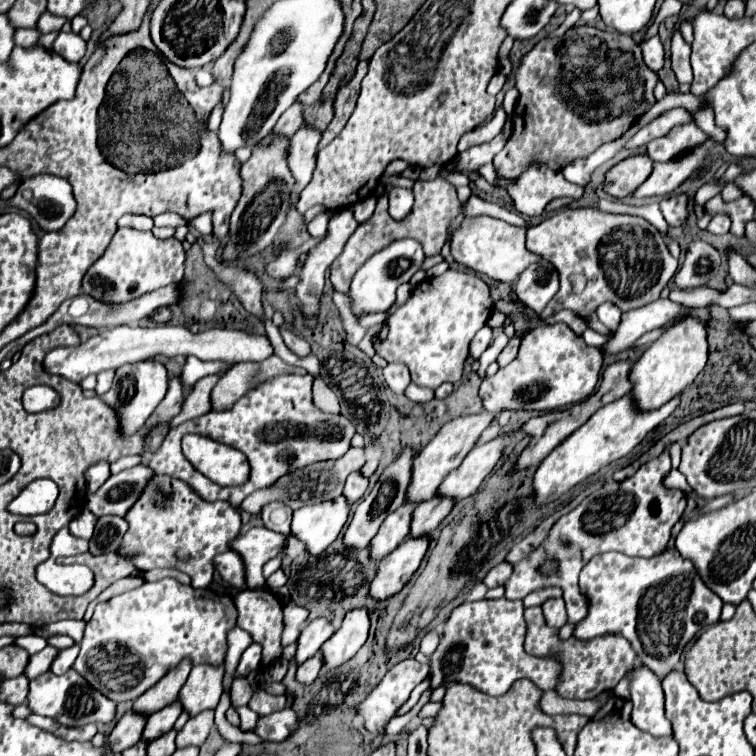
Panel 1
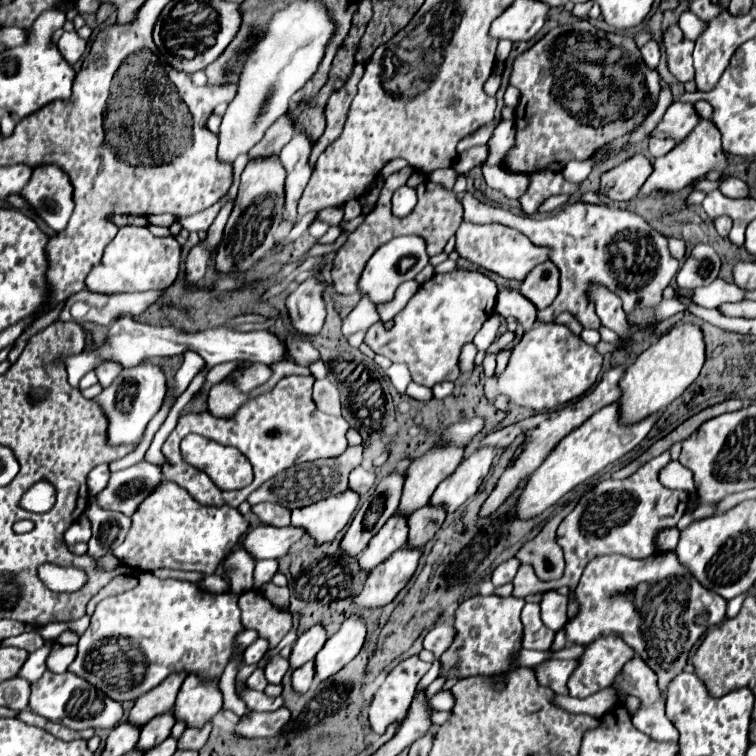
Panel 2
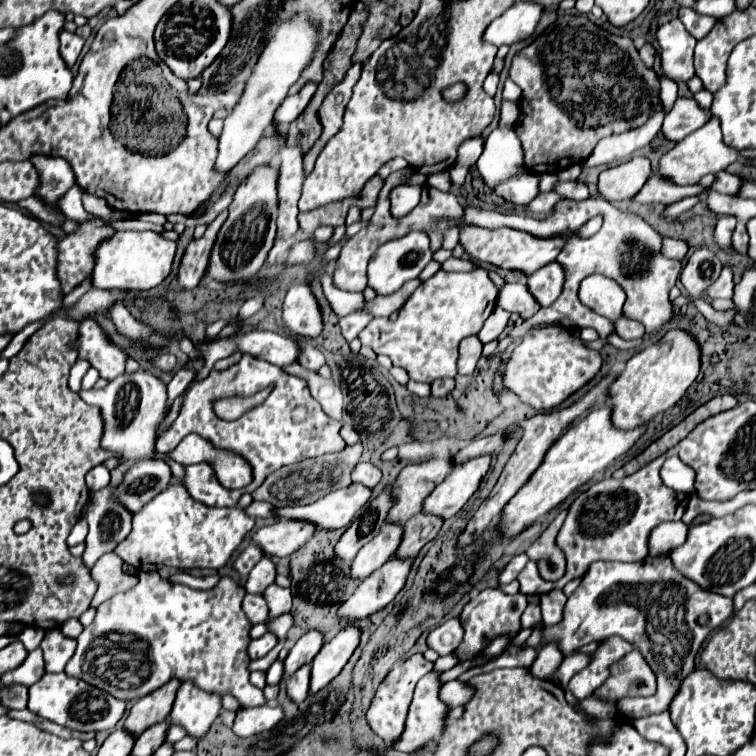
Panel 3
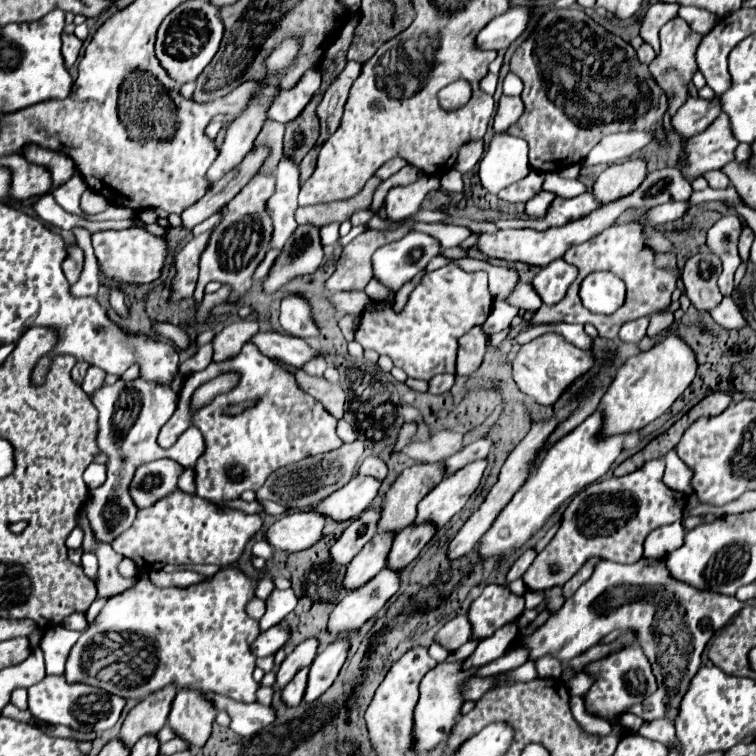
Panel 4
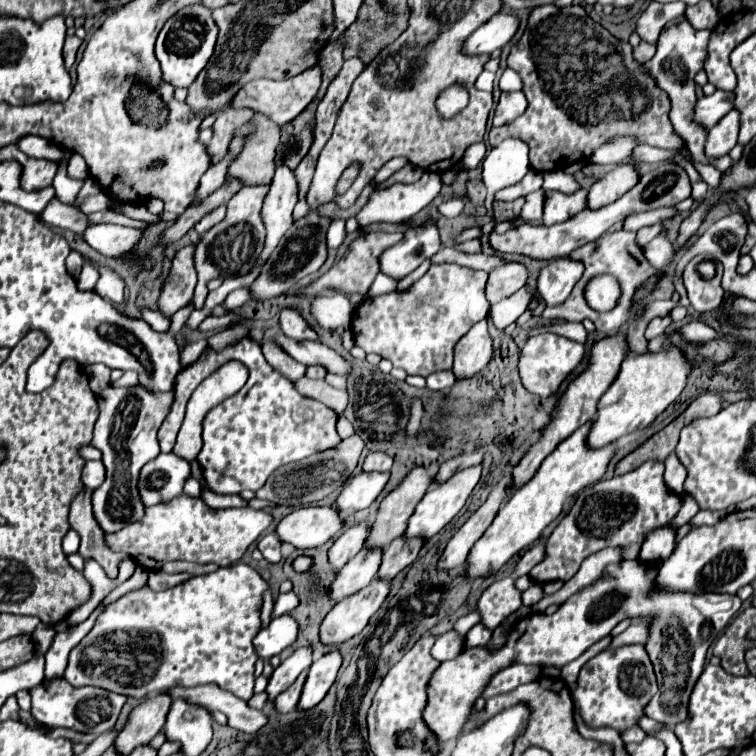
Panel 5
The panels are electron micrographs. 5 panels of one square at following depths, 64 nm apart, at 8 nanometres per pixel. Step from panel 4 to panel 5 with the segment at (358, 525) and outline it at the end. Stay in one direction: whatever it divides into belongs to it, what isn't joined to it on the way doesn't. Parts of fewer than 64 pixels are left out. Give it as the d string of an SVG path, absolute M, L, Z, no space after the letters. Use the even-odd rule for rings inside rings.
M364 524L348 528L328 550L328 562L332 564L332 568L340 570L350 558L354 558L364 548L364 540L366 540Z

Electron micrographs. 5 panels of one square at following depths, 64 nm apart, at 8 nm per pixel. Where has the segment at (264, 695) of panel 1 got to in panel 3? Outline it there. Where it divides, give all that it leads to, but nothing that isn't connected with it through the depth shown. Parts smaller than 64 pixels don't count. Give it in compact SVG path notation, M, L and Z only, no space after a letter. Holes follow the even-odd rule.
M140 572L140 582L132 590L116 594L98 606L94 622L78 636L78 648L66 664L66 674L102 688L120 700L142 698L164 686L168 680L178 678L180 682L192 680L206 692L220 696L232 694L242 706L262 706L266 700L262 690L250 682L248 670L250 656L246 650L252 640L252 624L248 624L248 618L242 612L244 596L246 588L230 576L222 576L210 590L194 590L188 586L170 584L156 572Z

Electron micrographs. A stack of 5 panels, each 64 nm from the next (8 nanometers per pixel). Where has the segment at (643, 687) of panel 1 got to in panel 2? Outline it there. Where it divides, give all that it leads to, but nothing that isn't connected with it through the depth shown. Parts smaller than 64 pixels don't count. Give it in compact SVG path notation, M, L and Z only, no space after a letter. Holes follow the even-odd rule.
M634 656L634 660L628 660L628 664L624 664L624 668L618 672L612 688L616 692L624 692L624 694L632 694L632 696L640 696L642 700L642 710L638 714L632 716L632 724L644 732L646 736L650 736L652 740L658 740L658 742L678 742L678 732L674 728L674 724L666 718L665 712L665 697L660 694L658 686L656 686L656 674L650 670L650 666L640 658L640 656Z

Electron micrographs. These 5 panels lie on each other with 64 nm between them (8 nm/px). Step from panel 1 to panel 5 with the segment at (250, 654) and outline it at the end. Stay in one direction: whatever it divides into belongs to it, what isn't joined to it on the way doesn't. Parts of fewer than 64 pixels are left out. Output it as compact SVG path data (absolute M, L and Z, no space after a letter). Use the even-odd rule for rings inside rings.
M284 614L280 618L274 618L266 630L260 630L254 638L256 654L264 660L280 654L282 650L290 648L296 642L298 636L298 624L290 618L290 614Z

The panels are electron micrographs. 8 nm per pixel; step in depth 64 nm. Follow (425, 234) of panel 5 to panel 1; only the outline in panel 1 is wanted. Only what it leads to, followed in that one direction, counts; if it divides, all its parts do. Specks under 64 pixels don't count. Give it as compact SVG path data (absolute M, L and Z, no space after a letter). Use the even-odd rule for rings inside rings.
M394 240L380 252L376 252L354 276L350 284L350 296L354 300L354 314L358 312L386 312L396 300L396 288L408 282L414 272L418 272L424 264L424 250L418 240Z

